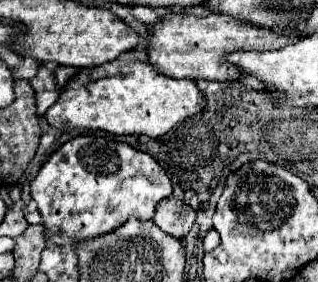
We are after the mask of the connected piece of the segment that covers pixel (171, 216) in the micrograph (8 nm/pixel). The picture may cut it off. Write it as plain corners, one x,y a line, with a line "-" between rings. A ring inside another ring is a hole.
172,197
156,207
154,223
168,235
184,239
196,221
196,211
184,201

